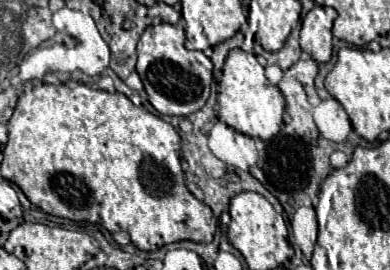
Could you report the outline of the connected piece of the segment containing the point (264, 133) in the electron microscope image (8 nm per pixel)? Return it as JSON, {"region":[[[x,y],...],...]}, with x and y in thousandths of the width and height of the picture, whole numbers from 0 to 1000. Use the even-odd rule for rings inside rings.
{"region":[[[618,178],[592,185],[577,222],[572,281],[562,304],[562,348],[556,348],[562,444],[572,444],[582,467],[644,511],[690,519],[715,489],[726,459],[726,415],[731,415],[731,363],[721,333],[679,289],[679,259],[659,230],[654,200],[623,193]]]}

